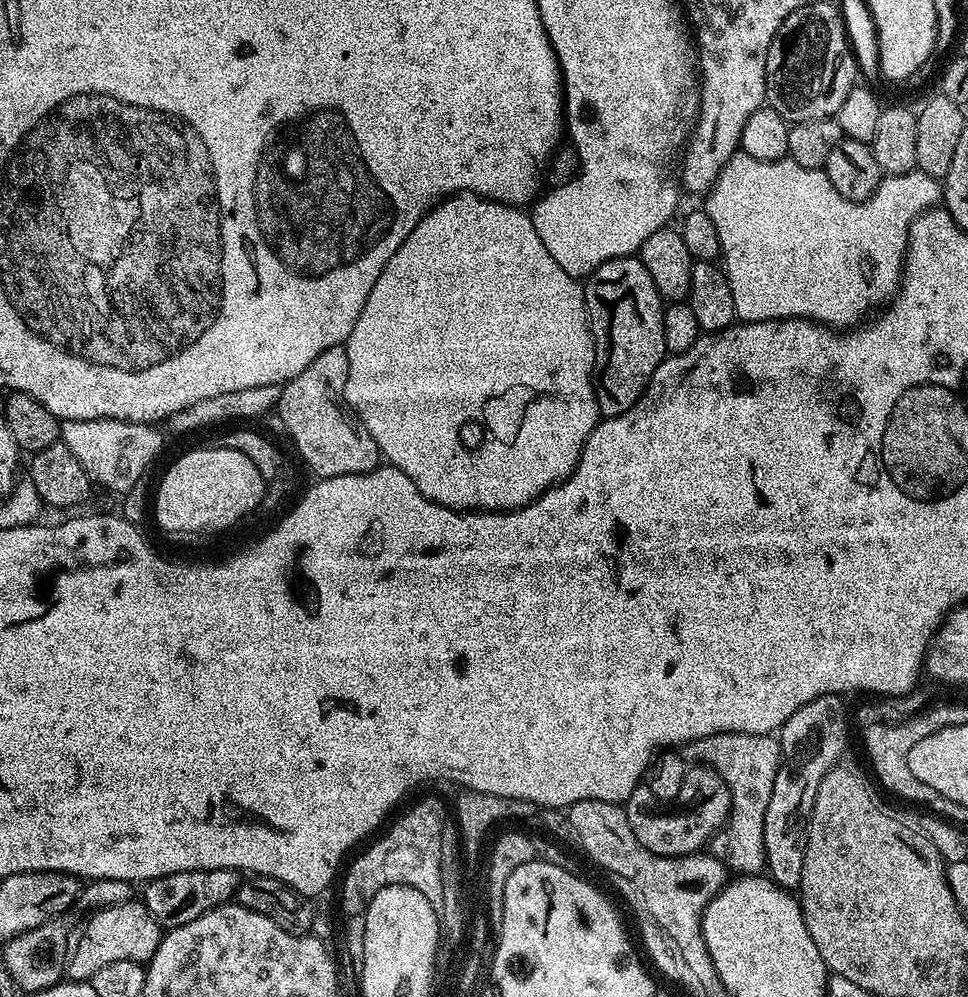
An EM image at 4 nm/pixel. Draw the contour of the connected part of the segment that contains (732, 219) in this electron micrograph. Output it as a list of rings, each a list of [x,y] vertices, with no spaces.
[[[737,154],[724,163],[706,199],[710,222],[718,230],[720,260],[730,282],[730,294],[734,294],[737,321],[749,324],[763,320],[811,320],[848,330],[895,297],[904,270],[910,226],[923,212],[941,203],[942,184],[919,170],[901,176],[885,175],[874,194],[859,204],[842,198],[819,168],[798,166],[798,162],[787,158],[762,162]]]

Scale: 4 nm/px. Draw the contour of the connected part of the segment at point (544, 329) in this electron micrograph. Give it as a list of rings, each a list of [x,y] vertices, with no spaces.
[[[457,192],[447,200],[441,200],[431,212],[421,218],[418,226],[414,226],[414,230],[410,230],[406,242],[402,242],[402,246],[398,246],[398,250],[394,250],[394,258],[390,258],[390,262],[386,262],[386,266],[382,266],[382,274],[378,274],[378,282],[374,282],[374,286],[370,290],[370,298],[366,298],[366,306],[362,306],[362,314],[358,314],[358,322],[354,322],[354,330],[350,330],[346,347],[348,349],[348,373],[344,387],[344,403],[348,405],[352,415],[364,425],[370,438],[374,438],[381,457],[391,467],[402,470],[402,474],[406,474],[406,478],[410,478],[410,482],[414,482],[414,486],[418,486],[418,490],[426,499],[433,500],[434,503],[447,508],[457,508],[460,512],[473,510],[513,512],[515,508],[524,508],[531,500],[537,500],[545,490],[561,484],[576,469],[578,458],[586,446],[586,438],[590,438],[590,434],[602,419],[600,407],[596,401],[596,385],[594,383],[596,344],[592,341],[592,325],[588,322],[588,307],[584,301],[584,284],[577,277],[566,274],[566,270],[562,270],[562,266],[558,266],[558,262],[554,262],[550,250],[546,250],[542,238],[538,238],[538,230],[534,230],[531,215],[523,207],[503,204],[497,200],[487,200],[486,197],[476,196],[472,192]]]

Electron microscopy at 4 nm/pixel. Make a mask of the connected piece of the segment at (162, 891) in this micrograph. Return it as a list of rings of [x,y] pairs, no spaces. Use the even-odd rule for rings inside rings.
[[[231,868],[226,870],[182,870],[178,874],[166,874],[162,878],[147,881],[143,885],[142,902],[146,906],[146,910],[150,910],[152,917],[160,923],[161,929],[167,930],[186,926],[186,922],[194,922],[194,918],[229,903],[235,897],[236,889],[240,887],[241,883],[241,877]]]

